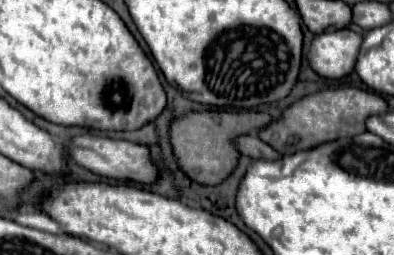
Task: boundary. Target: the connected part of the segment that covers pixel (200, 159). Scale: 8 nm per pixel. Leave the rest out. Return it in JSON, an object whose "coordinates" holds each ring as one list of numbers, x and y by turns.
{"coordinates":[[244,110,244,112,192,112,186,114,184,118,176,118,172,122,170,138,172,138,172,148,174,154,184,168,184,172,200,182,200,184,222,184,238,166,240,152,236,148,236,138,244,134,258,134,262,130,262,124,268,126,272,118,264,112,254,112,254,110]]}

